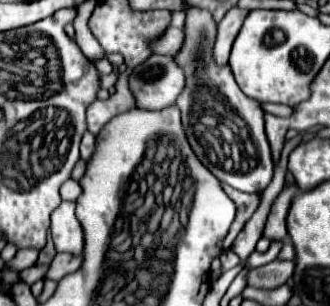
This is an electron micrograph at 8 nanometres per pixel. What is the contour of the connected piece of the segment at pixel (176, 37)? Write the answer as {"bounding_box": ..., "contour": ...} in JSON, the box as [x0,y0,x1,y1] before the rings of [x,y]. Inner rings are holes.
{"bounding_box":[157,23,185,55],"contour":[[[184,23],[183,28],[182,26],[179,28],[169,26],[169,29],[165,31],[165,37],[161,37],[161,45],[157,45],[157,53],[175,55],[183,49],[183,43],[185,43]]]}

